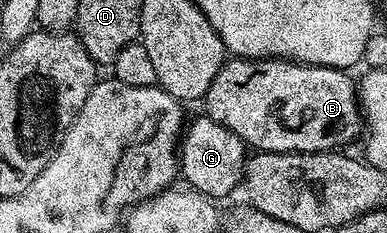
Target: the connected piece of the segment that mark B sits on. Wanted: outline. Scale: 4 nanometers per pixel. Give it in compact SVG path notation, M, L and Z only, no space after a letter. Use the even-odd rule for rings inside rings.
M231 58L213 78L205 97L206 115L233 130L248 149L255 152L329 152L342 149L350 140L360 139L361 109L356 81L342 68L299 64L296 60L244 60Z

